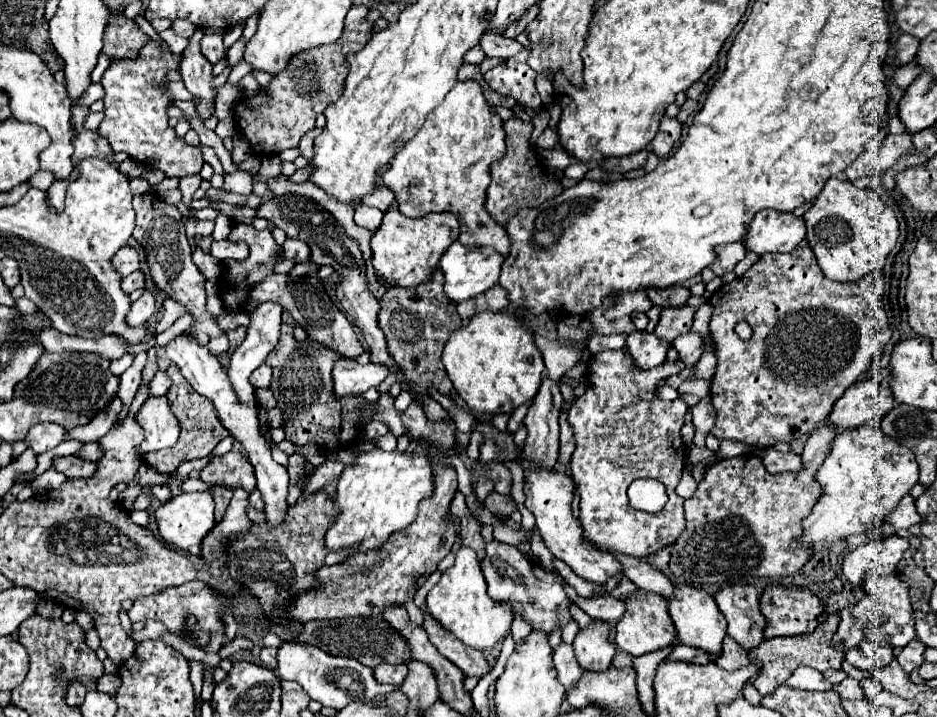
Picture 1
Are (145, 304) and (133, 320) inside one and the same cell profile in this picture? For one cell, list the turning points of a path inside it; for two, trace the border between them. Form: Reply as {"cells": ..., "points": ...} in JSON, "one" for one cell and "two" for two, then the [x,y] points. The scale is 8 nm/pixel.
{"cells":"one","points":[[141,312]]}

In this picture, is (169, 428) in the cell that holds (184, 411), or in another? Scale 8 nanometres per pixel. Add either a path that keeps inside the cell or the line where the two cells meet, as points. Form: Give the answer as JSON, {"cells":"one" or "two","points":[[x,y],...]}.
{"cells":"two","points":[[143,459],[150,452],[172,447],[179,440],[180,425],[170,408],[169,400],[166,396]]}

